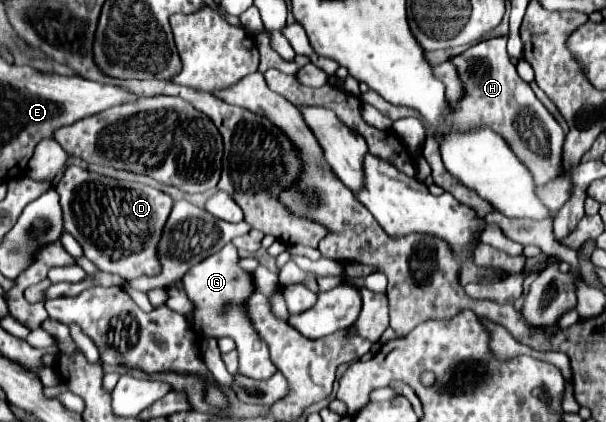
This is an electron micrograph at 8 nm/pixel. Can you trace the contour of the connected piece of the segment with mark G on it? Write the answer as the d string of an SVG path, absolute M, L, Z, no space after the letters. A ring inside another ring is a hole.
M229 243L213 256L205 258L201 264L195 264L183 276L183 286L187 290L187 296L195 300L193 322L197 332L201 336L211 336L211 338L221 338L221 336L233 338L239 352L239 374L253 380L269 380L277 372L277 366L269 360L267 344L259 340L257 332L251 328L251 322L247 320L247 316L243 316L243 312L235 312L235 308L229 308L229 312L223 312L223 306L227 302L229 306L235 306L235 302L243 302L243 298L247 298L253 292L251 288L253 278L249 272L243 272L237 266L237 260L239 260L237 248Z

